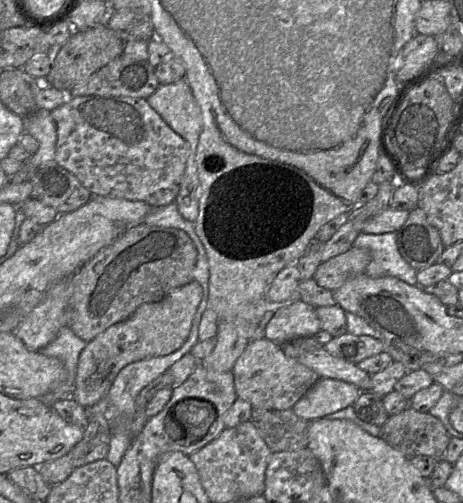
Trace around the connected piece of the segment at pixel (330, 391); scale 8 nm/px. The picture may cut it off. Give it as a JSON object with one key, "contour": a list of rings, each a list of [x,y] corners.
{"contour":[[[320,378],[293,406],[293,412],[307,421],[326,418],[352,406],[360,389],[355,385],[330,378]]]}

